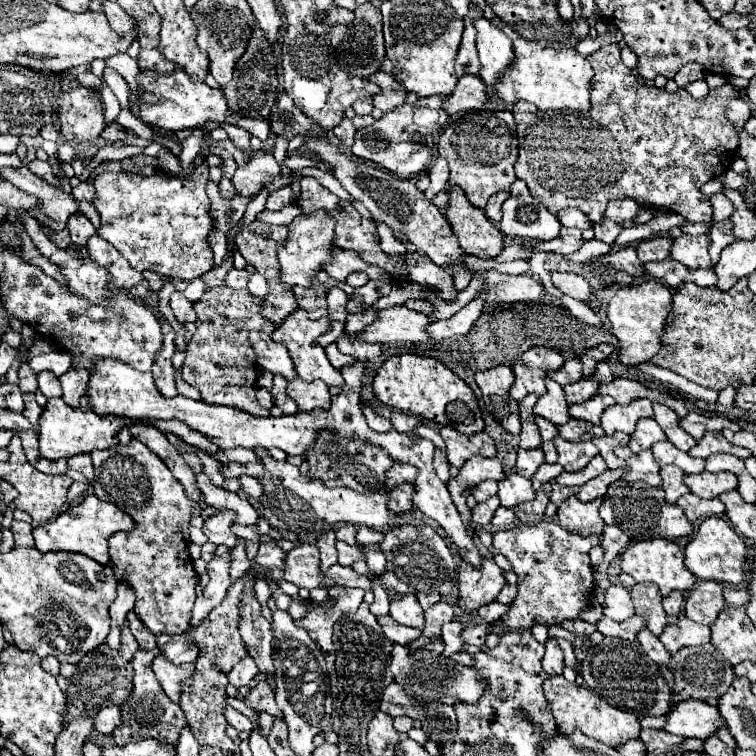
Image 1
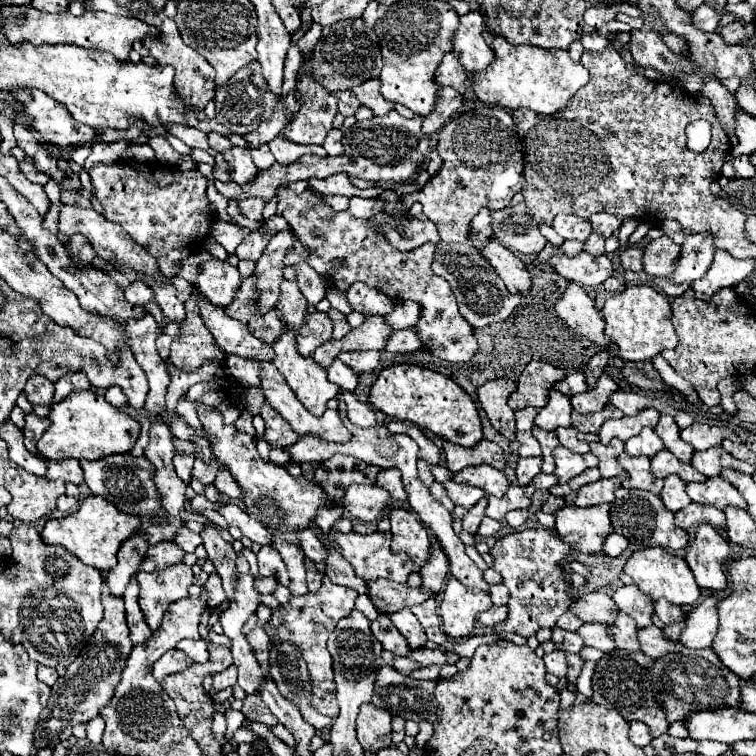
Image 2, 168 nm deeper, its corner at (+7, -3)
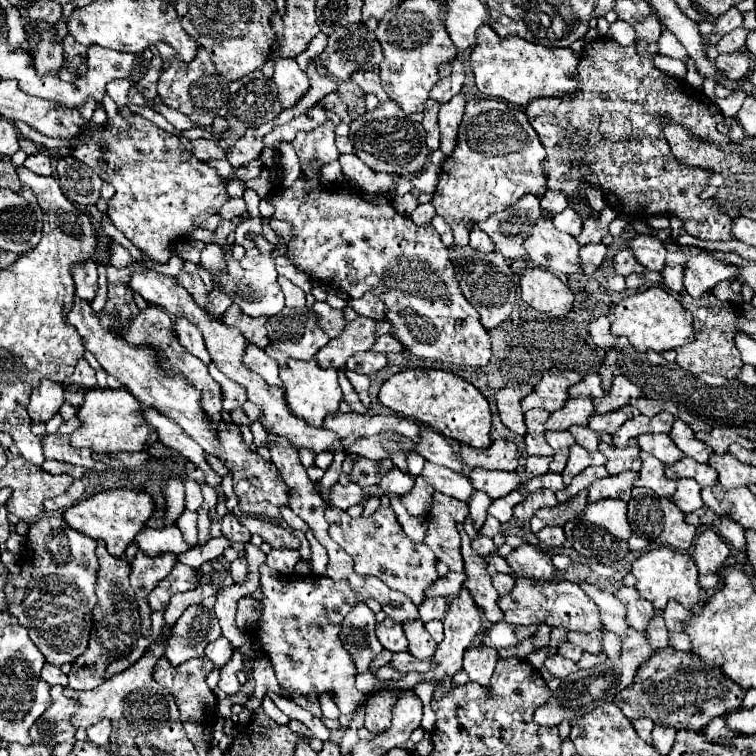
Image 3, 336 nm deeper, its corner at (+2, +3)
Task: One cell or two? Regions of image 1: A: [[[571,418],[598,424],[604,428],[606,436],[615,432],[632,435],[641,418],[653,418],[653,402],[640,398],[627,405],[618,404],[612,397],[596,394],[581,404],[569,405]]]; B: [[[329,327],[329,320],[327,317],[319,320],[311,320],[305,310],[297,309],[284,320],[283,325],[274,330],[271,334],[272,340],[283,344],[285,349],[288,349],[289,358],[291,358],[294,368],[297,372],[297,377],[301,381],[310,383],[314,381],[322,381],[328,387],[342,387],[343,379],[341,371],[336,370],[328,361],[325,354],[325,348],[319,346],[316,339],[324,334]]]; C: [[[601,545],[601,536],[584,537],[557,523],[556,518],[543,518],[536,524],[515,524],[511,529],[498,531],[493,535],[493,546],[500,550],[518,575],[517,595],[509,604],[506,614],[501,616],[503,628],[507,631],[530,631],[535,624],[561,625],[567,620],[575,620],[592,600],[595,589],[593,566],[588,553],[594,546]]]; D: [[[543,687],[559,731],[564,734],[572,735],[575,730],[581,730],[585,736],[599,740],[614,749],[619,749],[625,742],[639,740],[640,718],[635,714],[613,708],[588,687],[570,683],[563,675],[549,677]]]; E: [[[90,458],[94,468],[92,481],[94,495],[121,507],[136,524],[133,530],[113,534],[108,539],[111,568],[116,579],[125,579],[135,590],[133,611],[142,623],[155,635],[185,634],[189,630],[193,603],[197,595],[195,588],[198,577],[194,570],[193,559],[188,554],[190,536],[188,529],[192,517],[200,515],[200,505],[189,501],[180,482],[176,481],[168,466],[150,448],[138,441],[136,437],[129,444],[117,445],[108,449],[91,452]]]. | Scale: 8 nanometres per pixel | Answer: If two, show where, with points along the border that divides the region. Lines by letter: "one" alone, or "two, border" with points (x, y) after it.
A: two, border (617, 403), (610, 405), (601, 414), (599, 424)
B: one
C: one
D: one
E: one

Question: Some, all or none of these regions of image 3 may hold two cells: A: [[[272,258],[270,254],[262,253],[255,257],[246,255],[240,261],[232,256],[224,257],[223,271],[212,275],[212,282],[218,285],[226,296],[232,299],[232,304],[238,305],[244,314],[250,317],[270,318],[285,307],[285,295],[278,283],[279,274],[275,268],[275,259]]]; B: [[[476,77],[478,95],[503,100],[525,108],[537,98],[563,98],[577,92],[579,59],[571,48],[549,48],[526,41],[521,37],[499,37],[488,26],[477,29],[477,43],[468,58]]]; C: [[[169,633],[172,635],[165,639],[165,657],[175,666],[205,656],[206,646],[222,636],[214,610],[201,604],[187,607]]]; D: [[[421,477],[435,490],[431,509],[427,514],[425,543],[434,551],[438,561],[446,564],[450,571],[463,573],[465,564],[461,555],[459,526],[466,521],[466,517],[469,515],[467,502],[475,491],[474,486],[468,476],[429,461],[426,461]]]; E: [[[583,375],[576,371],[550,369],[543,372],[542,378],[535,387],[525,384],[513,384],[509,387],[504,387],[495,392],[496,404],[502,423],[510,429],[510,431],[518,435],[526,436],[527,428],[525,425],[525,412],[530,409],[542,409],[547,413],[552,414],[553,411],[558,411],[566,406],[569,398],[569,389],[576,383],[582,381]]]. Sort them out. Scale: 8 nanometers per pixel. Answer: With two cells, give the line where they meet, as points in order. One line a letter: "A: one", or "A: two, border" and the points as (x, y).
A: one
B: one
C: one
D: two, border (435, 492), (439, 491), (466, 502)
E: two, border (533, 388), (520, 402), (521, 408), (525, 411)

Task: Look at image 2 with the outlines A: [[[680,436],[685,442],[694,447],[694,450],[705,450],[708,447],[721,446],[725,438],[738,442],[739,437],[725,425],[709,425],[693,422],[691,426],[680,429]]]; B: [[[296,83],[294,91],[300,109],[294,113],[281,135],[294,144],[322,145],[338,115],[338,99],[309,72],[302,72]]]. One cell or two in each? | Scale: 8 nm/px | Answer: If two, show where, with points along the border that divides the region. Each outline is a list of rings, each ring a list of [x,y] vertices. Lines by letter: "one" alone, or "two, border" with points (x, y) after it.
A: one
B: one

